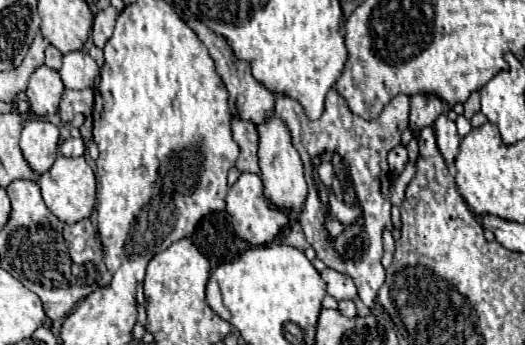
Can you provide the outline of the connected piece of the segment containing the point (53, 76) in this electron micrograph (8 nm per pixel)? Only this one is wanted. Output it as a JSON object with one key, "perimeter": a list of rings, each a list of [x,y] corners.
{"perimeter":[[[46,65],[38,67],[32,73],[26,89],[30,107],[40,117],[48,117],[58,111],[58,101],[62,99],[62,93],[64,93],[64,85],[60,73]]]}

